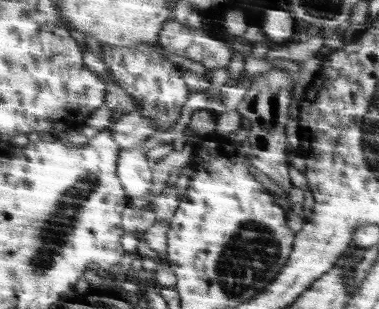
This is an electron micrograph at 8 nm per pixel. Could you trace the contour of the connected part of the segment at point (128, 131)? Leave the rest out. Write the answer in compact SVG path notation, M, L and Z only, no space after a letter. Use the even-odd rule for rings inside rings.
M131 111L129 114L114 124L113 139L122 149L136 148L143 144L149 136L156 133L155 126L149 118L144 118L139 111Z

